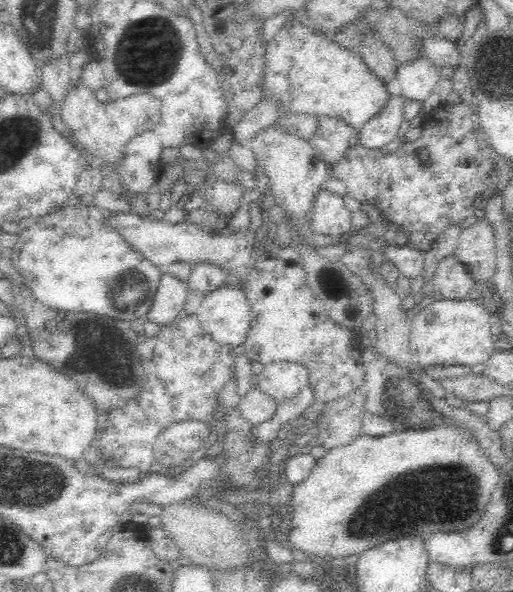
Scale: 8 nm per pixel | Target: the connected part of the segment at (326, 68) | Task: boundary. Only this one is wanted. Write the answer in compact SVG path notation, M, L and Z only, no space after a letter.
M301 18L291 20L285 27L269 41L266 47L266 84L264 93L273 93L281 99L280 105L285 107L283 112L311 113L311 115L337 115L345 119L355 130L368 123L388 105L388 101L399 93L394 84L380 78L380 75L371 73L359 53L349 47L341 47L331 38L315 33Z

